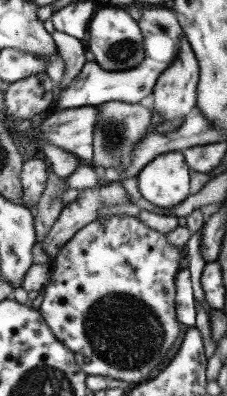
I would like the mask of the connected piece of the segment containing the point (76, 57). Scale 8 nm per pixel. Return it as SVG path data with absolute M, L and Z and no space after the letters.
M56 30L50 35L57 54L62 59L62 63L64 63L64 74L60 78L60 85L58 85L59 89L64 89L80 73L80 69L86 62L84 58L85 42Z

